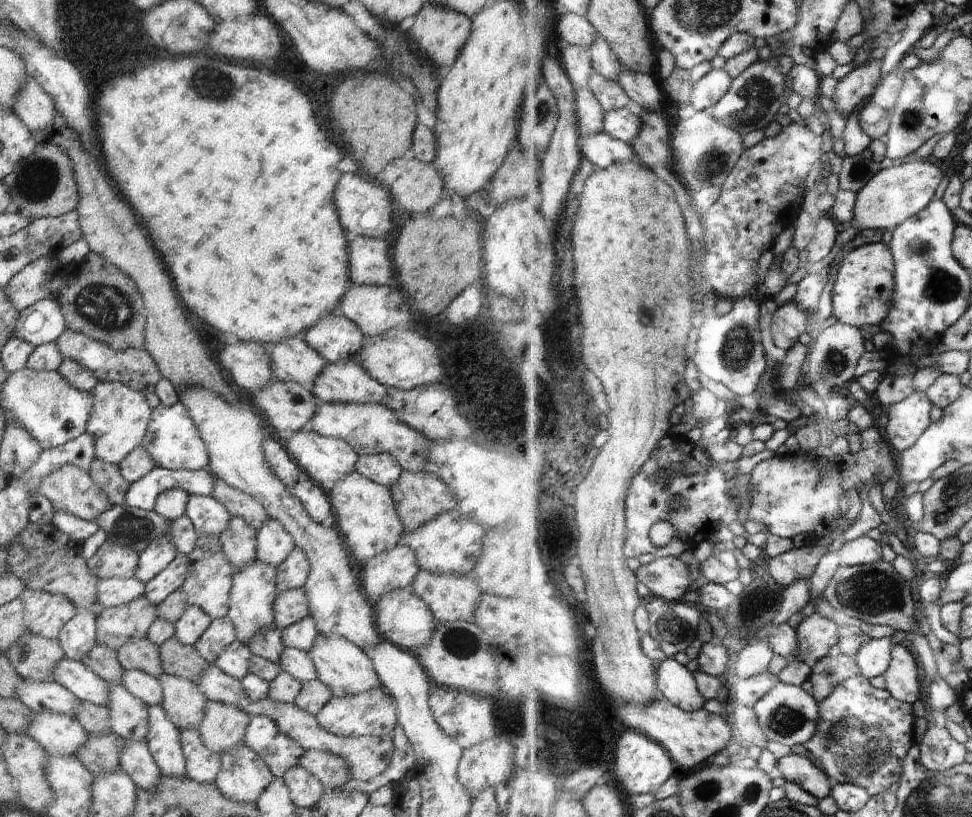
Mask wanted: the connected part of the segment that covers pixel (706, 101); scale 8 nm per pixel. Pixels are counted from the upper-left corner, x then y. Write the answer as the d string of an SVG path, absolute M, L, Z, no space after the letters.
M712 70L702 82L696 84L694 104L698 110L716 106L732 88L732 76L726 70Z

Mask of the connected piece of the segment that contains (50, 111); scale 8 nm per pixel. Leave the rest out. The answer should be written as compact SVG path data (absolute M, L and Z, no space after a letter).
M28 76L21 91L13 102L15 115L29 128L30 132L41 132L41 141L46 138L47 128L53 125L55 104L44 89Z

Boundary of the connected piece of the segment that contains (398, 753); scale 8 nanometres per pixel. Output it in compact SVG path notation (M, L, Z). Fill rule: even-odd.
M397 724L394 727L391 735L394 743L394 752L392 753L388 768L382 772L382 774L379 774L367 781L350 779L342 787L344 793L358 791L370 795L381 786L392 784L392 782L396 782L396 780L400 780L400 778L404 778L406 776L406 772L414 766L414 749L400 725Z

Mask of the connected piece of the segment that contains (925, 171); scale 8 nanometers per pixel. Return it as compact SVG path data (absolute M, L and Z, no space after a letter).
M927 159L893 165L880 171L862 192L859 192L854 220L850 226L856 232L868 229L889 230L893 233L903 222L920 214L937 198L937 192L947 171Z

